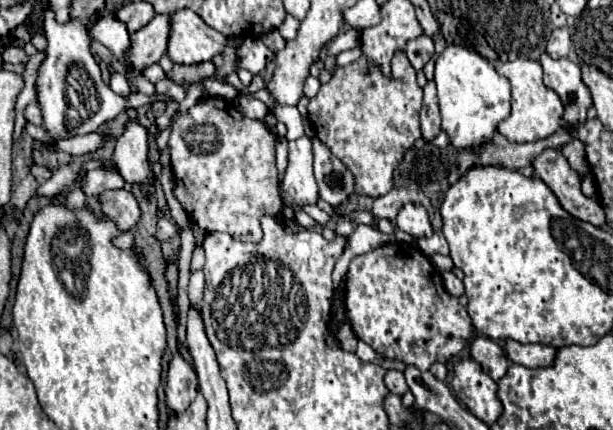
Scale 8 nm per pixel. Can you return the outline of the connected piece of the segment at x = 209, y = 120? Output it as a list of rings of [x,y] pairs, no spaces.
[[[205,98],[177,116],[169,138],[169,150],[175,196],[191,220],[205,232],[227,232],[241,242],[261,240],[261,216],[277,216],[283,206],[277,188],[275,136],[261,120],[245,118],[223,98]]]

